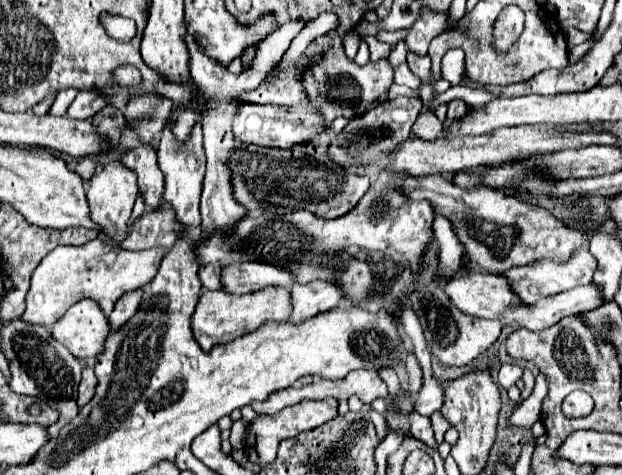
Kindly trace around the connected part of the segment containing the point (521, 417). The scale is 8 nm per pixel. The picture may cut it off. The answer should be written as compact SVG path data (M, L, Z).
M537 374L533 394L527 400L523 400L523 404L519 404L519 408L509 418L509 424L511 426L533 426L539 420L541 402L545 396L547 396L547 382L543 382L541 374Z

